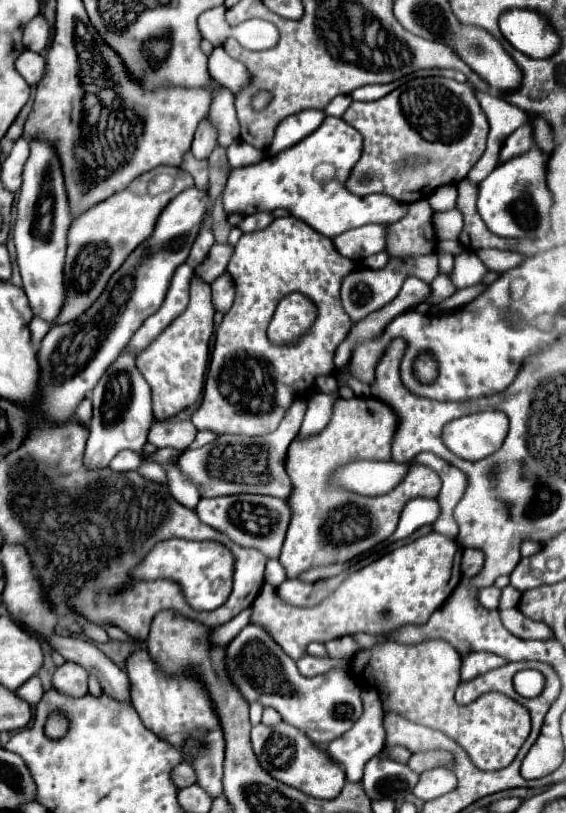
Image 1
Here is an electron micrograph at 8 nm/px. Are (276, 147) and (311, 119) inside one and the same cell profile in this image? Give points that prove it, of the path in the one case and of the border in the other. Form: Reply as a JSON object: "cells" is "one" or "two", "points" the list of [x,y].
{"cells":"one","points":[[307,123]]}

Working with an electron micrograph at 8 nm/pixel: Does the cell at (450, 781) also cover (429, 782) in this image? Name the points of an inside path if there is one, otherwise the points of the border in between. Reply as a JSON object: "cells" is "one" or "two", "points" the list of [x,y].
{"cells":"one","points":[[433,787]]}

